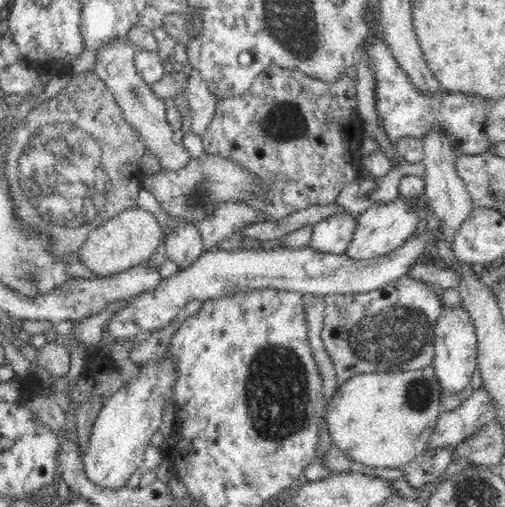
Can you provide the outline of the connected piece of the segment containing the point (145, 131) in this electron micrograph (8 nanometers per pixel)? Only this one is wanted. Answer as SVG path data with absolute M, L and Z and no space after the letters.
M114 40L97 49L96 72L100 80L103 80L114 95L116 102L122 109L124 119L138 131L140 139L145 149L152 151L156 159L160 161L162 169L178 170L186 167L189 163L190 154L183 143L177 144L172 141L174 128L167 121L167 105L164 99L158 98L149 87L149 84L138 74L135 67L135 54L138 50L134 45L130 45L126 40Z

